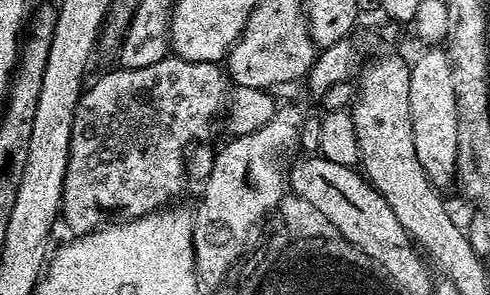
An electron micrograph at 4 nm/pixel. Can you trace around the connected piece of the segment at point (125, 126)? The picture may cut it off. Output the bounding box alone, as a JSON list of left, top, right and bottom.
[59,54,231,237]

